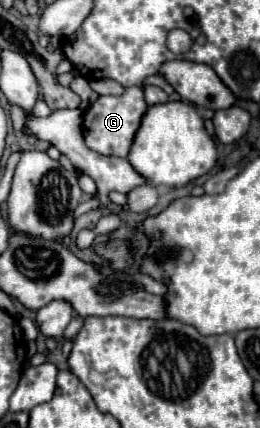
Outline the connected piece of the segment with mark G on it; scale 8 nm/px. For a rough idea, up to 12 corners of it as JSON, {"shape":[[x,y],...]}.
{"shape":[[144,90],[100,96],[84,114],[86,146],[126,158]]}

